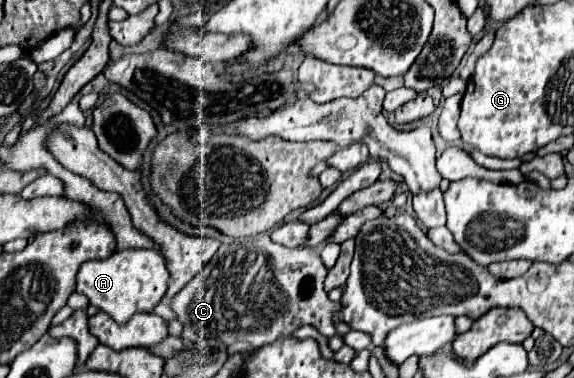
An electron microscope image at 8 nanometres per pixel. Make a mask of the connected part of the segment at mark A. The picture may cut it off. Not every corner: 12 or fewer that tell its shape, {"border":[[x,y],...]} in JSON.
{"border":[[155,249],[85,261],[77,293],[125,323],[149,313],[169,271]]}

